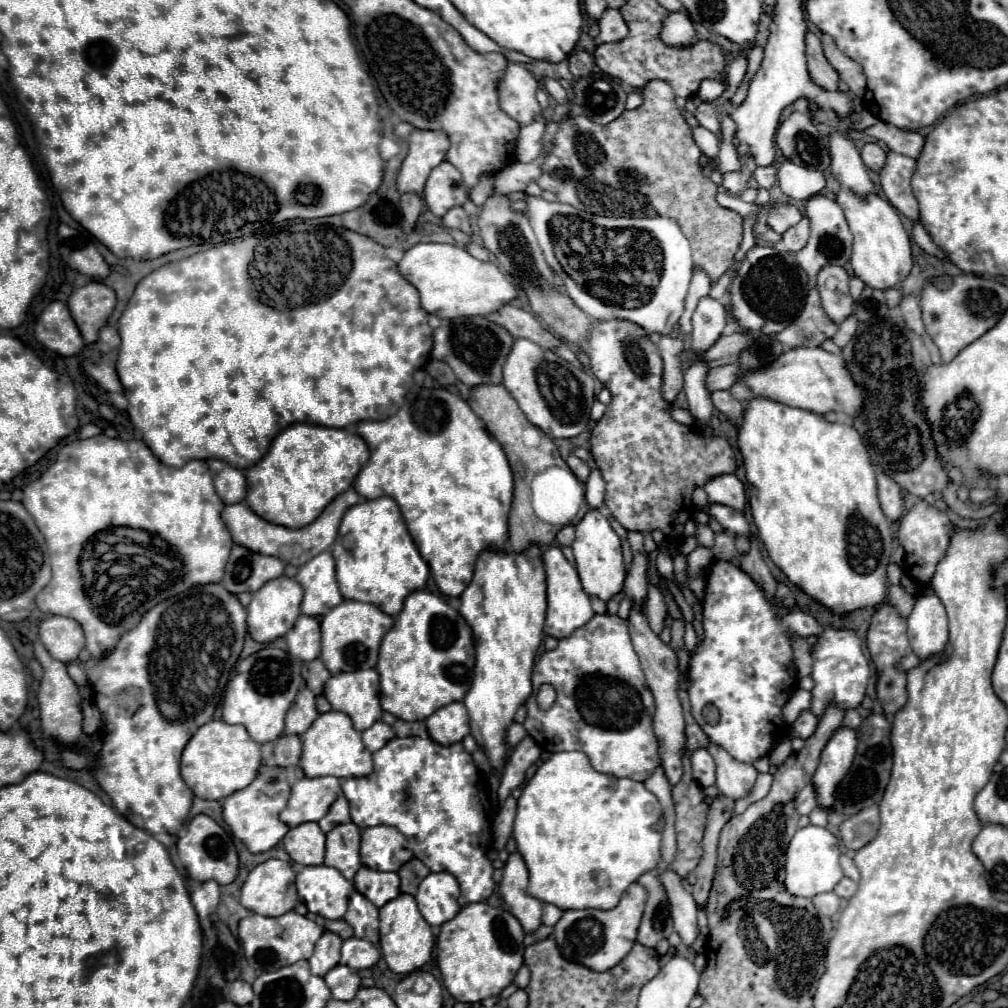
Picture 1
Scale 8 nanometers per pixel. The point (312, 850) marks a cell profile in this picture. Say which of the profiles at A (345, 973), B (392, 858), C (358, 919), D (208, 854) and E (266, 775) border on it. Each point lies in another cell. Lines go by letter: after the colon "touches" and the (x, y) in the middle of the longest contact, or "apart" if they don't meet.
A: apart
B: apart
C: apart
D: apart
E: touches (284, 835)

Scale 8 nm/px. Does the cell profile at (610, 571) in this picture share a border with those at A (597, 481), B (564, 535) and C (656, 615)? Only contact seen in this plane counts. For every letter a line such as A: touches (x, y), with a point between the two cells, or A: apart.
A: touches (595, 508)
B: touches (574, 533)
C: apart

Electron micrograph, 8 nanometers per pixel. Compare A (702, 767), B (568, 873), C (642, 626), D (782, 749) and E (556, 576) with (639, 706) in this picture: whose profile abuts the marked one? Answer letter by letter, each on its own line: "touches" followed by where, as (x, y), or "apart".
A: apart
B: touches (594, 767)
C: touches (648, 688)
D: apart
E: touches (576, 628)

